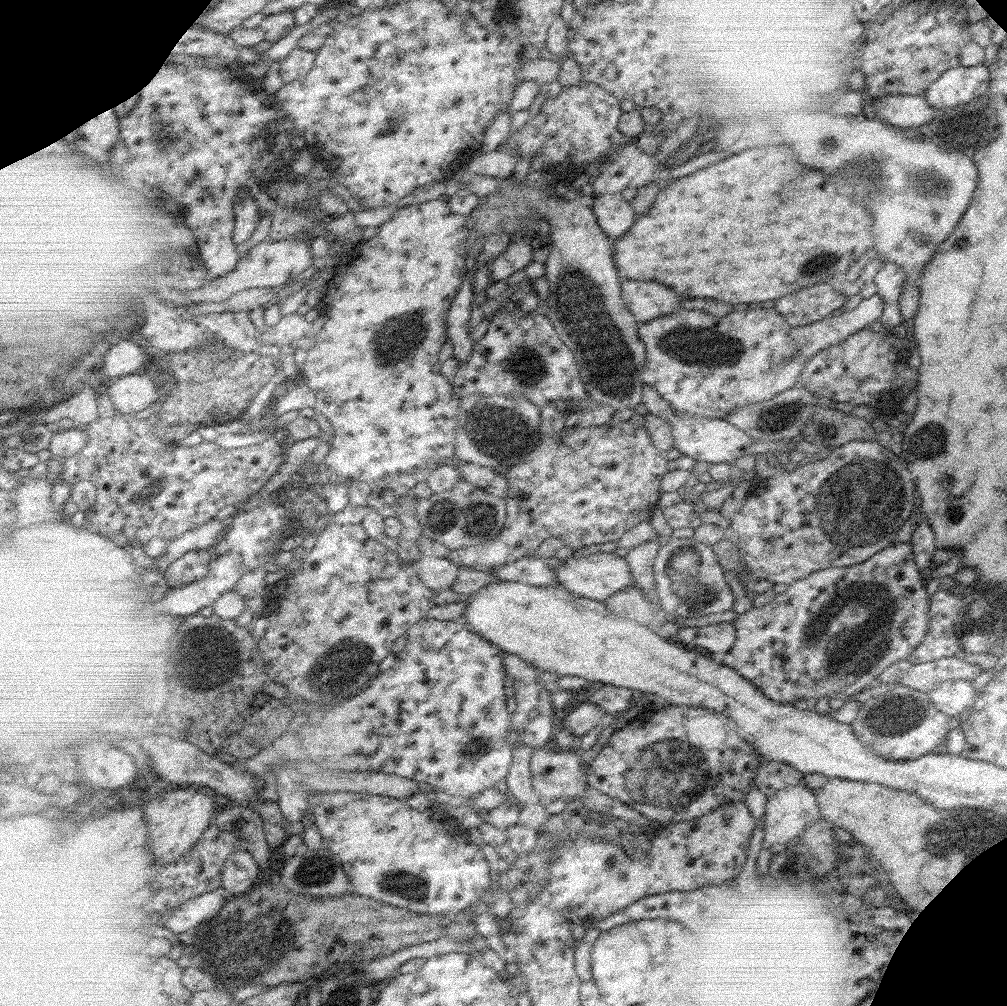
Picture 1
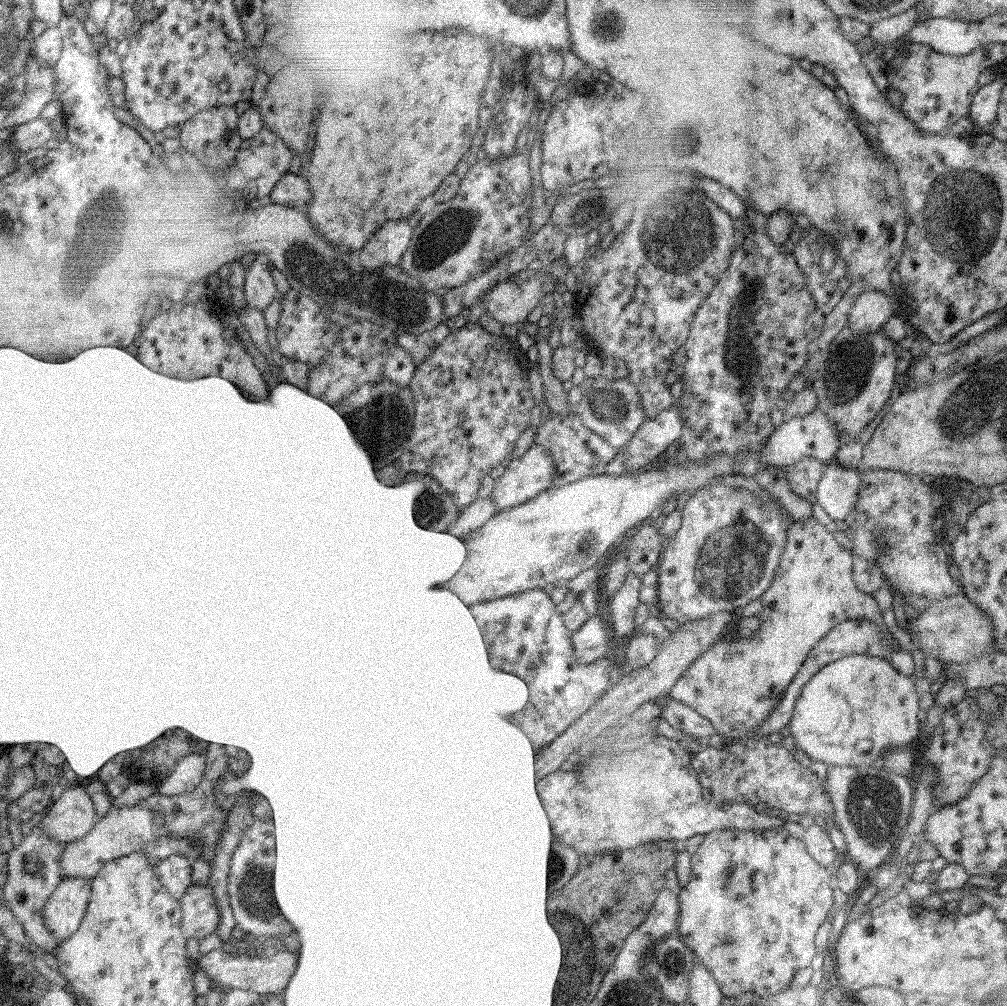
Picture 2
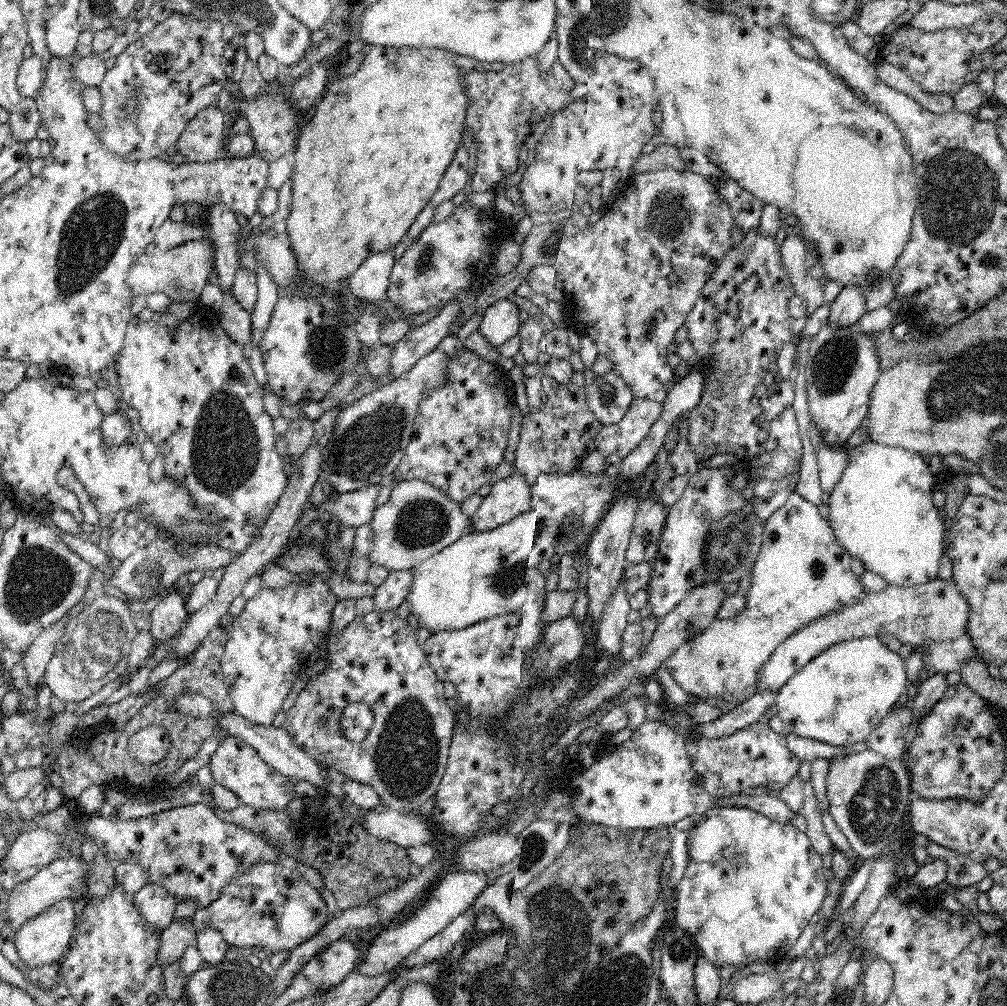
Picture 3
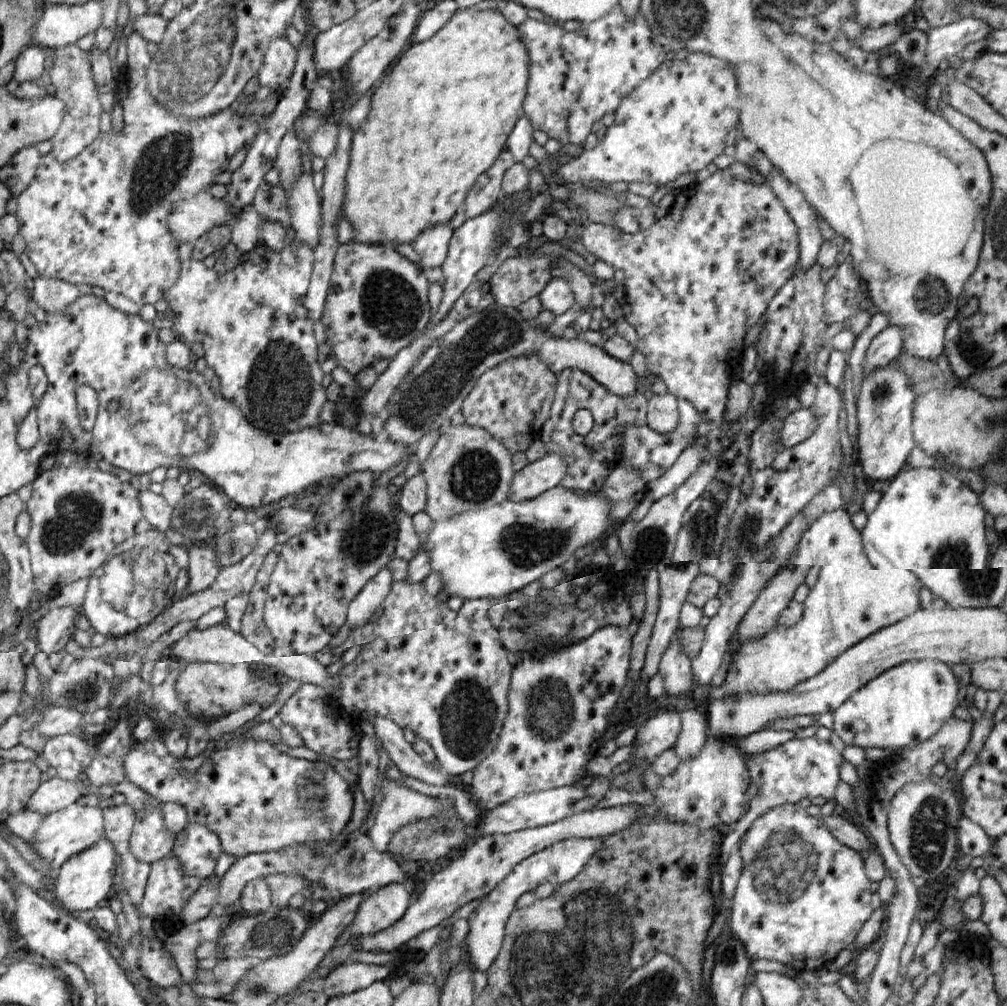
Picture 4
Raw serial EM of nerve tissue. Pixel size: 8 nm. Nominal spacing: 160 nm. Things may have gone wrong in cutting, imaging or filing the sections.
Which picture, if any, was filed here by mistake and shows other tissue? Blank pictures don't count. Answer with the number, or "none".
none

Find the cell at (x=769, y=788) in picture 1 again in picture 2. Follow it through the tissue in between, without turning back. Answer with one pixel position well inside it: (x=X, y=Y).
(x=802, y=477)

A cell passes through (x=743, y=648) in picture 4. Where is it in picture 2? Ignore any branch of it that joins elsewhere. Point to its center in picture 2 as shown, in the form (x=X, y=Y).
(x=736, y=685)

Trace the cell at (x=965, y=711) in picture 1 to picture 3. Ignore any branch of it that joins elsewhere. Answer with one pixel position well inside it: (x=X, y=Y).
(x=849, y=307)

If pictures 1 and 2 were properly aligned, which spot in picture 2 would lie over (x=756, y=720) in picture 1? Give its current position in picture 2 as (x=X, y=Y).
(x=765, y=459)

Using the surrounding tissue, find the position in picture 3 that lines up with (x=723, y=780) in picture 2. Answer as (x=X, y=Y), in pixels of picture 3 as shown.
(x=725, y=762)

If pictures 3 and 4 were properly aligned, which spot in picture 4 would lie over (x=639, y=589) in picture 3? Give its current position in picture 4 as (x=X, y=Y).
(x=715, y=594)

